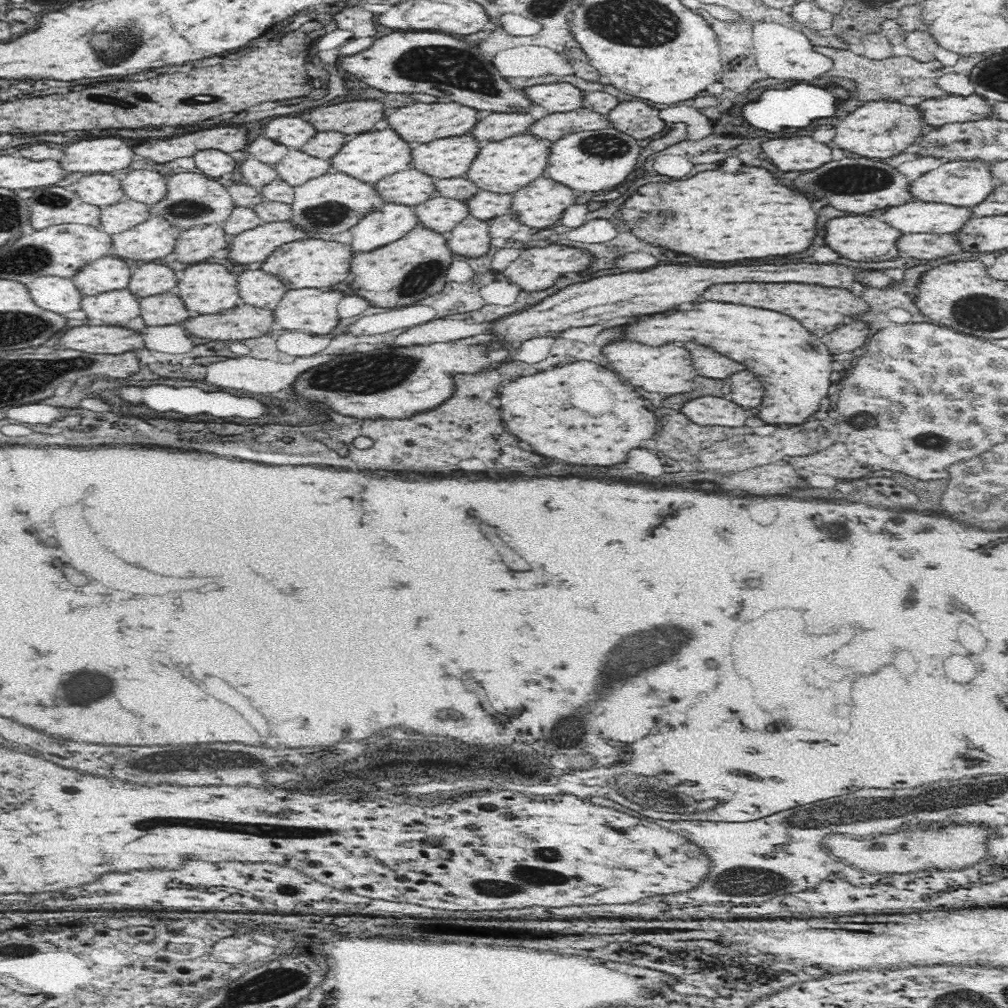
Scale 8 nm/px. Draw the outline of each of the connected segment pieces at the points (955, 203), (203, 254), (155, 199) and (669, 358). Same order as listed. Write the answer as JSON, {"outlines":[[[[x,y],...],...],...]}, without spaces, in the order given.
{"outlines":[[[[950,161],[930,169],[930,172],[922,173],[920,178],[912,180],[908,184],[908,190],[914,198],[922,202],[940,203],[953,207],[970,207],[980,204],[984,198],[992,192],[996,182],[993,180],[988,165],[979,161]]],[[[200,224],[182,230],[175,248],[176,258],[184,263],[200,263],[218,252],[229,248],[231,235],[224,224]]],[[[136,169],[121,177],[127,199],[137,200],[152,207],[164,200],[168,194],[169,179],[156,170]]],[[[616,342],[604,348],[604,356],[614,368],[618,368],[616,372],[622,378],[630,380],[636,386],[642,386],[648,392],[680,394],[680,392],[690,392],[695,386],[692,382],[694,368],[692,368],[690,352],[676,344],[668,344],[666,348],[648,348],[634,342]]]]}

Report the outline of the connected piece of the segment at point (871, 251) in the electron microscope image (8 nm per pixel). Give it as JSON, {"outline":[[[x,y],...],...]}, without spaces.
{"outline":[[[840,216],[840,218],[830,218],[824,226],[824,242],[828,248],[832,248],[838,256],[850,258],[850,260],[874,260],[874,258],[894,258],[896,256],[896,244],[894,240],[898,238],[898,230],[876,220],[870,216]]]}

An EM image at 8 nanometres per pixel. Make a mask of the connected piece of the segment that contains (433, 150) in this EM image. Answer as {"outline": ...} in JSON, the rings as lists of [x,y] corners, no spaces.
{"outline":[[[474,134],[450,136],[413,146],[413,166],[437,178],[466,175],[482,142]]]}

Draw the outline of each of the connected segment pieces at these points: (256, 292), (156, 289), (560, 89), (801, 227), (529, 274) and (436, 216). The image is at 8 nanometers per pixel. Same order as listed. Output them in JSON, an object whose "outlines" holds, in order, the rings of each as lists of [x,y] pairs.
{"outlines":[[[[263,268],[244,269],[238,277],[241,299],[246,304],[275,309],[288,290],[281,278]]],[[[146,261],[133,270],[129,289],[139,298],[176,290],[177,272],[164,264]]],[[[569,82],[540,83],[525,88],[524,92],[549,113],[570,112],[583,107],[584,91]]],[[[760,167],[744,168],[739,174],[728,174],[720,170],[706,170],[686,180],[672,182],[648,182],[624,200],[618,214],[626,229],[640,240],[652,246],[664,246],[678,254],[688,254],[698,260],[712,262],[736,262],[746,258],[786,256],[802,252],[810,246],[816,236],[816,212],[810,208],[810,200],[792,192],[778,183],[773,175]]],[[[549,244],[546,247],[527,247],[523,252],[512,261],[502,273],[512,282],[516,284],[520,290],[528,290],[528,292],[538,292],[544,290],[548,286],[554,284],[554,278],[566,274],[566,272],[580,272],[588,266],[590,262],[590,254],[580,250],[579,248],[568,248],[559,244]]],[[[438,195],[414,206],[422,225],[448,234],[459,222],[471,216],[467,200]]]]}

